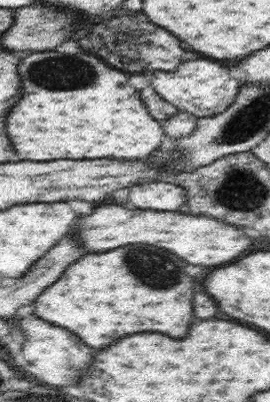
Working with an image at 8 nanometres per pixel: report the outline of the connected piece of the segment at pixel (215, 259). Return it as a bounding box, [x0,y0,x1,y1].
[77,206,254,266]

